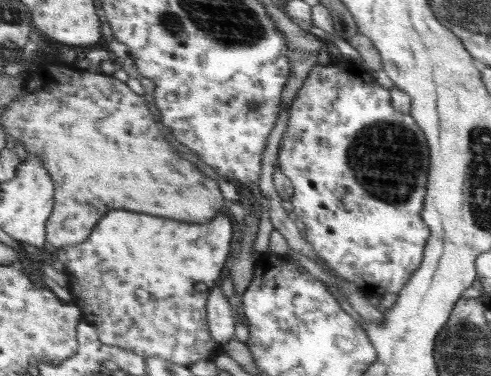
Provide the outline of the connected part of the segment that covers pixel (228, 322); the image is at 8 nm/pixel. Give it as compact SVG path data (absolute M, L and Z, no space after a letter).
M214 287L208 295L206 304L208 329L212 342L220 347L235 337L235 319L232 306L224 296L221 287Z

